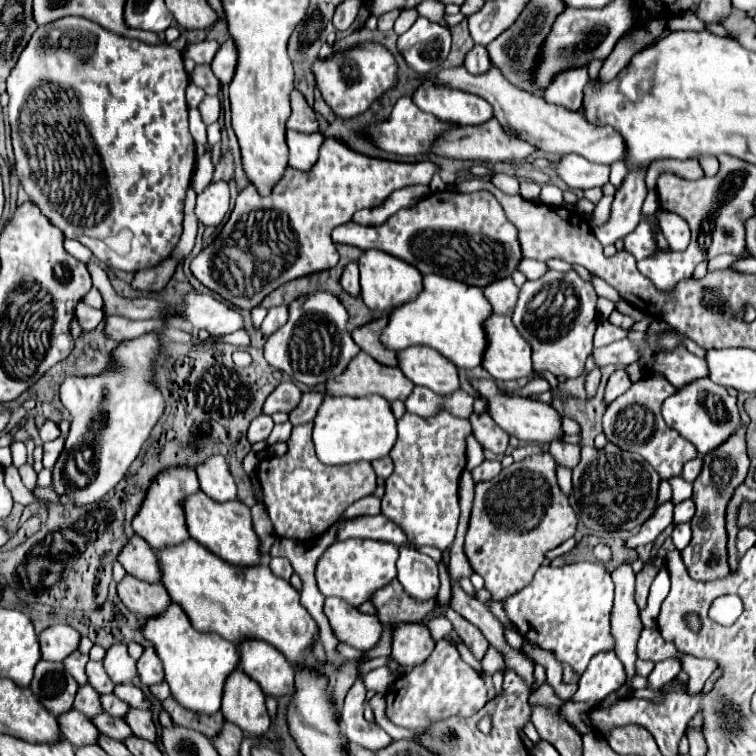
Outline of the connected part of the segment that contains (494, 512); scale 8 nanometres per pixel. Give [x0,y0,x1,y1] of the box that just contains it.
[464,453,576,599]

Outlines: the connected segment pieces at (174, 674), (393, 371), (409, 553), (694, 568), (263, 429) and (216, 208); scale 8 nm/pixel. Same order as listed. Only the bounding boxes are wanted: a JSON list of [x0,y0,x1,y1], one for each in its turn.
[[142,603,240,715],[326,351,414,403],[396,547,440,601],[682,427,750,581],[248,415,274,443],[196,181,230,225]]

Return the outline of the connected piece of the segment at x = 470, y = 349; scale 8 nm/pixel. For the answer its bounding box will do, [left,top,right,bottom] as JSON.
[380,275,492,369]

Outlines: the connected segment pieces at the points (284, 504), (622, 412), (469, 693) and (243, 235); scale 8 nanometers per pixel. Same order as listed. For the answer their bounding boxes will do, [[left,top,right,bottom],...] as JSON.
[[258,421,376,541],[604,371,698,479],[386,639,486,729],[190,137,438,309]]

